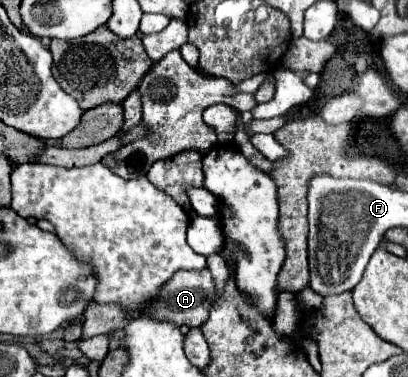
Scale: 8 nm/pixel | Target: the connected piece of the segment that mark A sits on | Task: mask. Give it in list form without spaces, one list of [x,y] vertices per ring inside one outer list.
[[[180,271],[162,287],[154,309],[158,319],[170,319],[178,327],[200,327],[208,319],[214,283],[210,271],[186,273]]]

